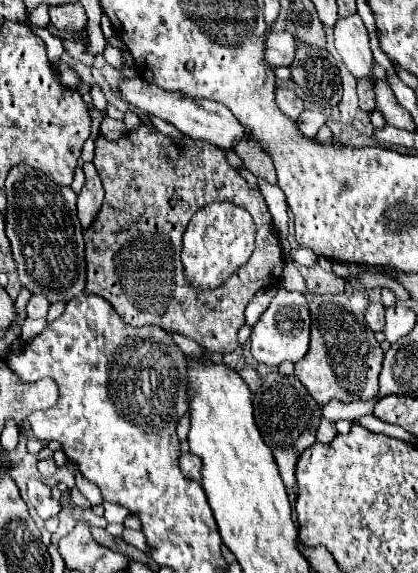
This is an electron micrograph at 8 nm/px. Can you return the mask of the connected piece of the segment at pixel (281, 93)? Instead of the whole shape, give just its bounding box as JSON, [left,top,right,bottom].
[276,88,304,120]

